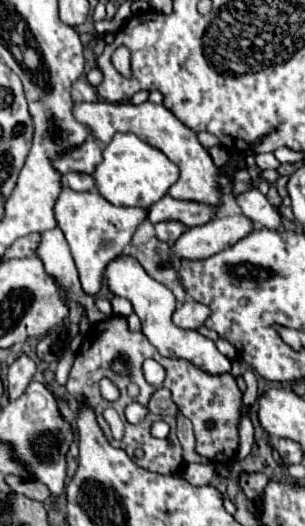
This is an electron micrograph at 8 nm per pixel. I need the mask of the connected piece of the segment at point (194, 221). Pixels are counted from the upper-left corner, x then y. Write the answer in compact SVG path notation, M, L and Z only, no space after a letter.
M166 195L162 197L162 201L154 203L148 209L146 219L154 225L160 221L180 221L186 227L194 227L194 225L204 225L214 215L216 209L206 209L206 205L194 205L194 201L178 201Z

